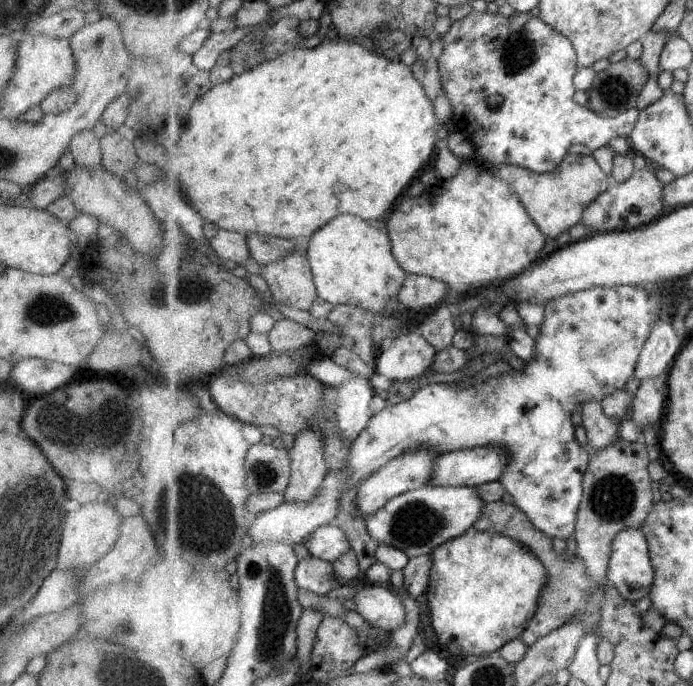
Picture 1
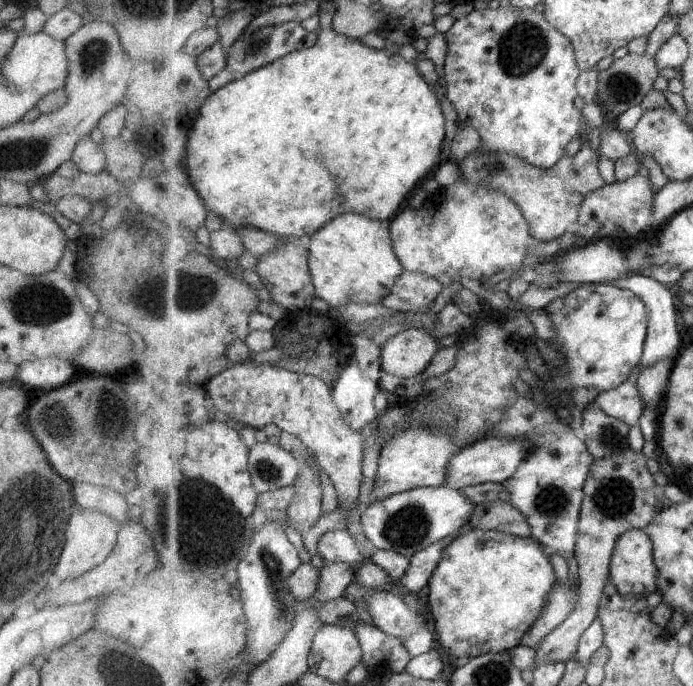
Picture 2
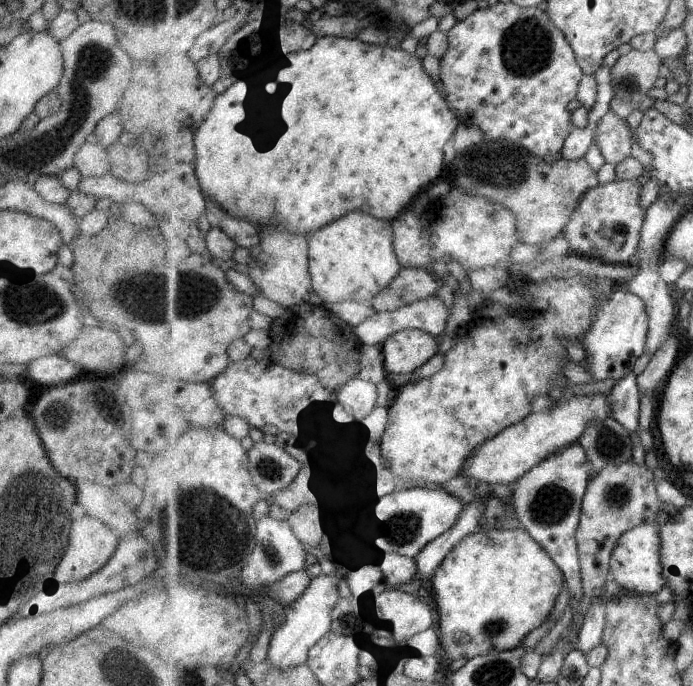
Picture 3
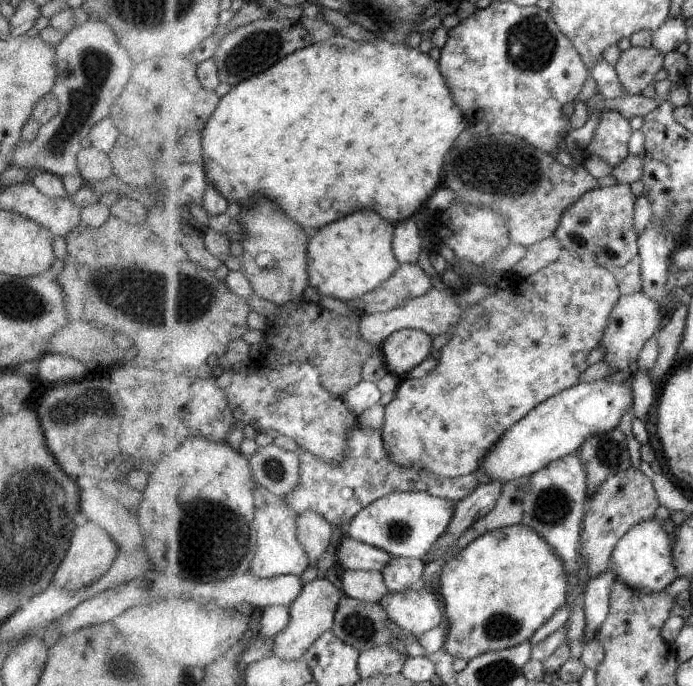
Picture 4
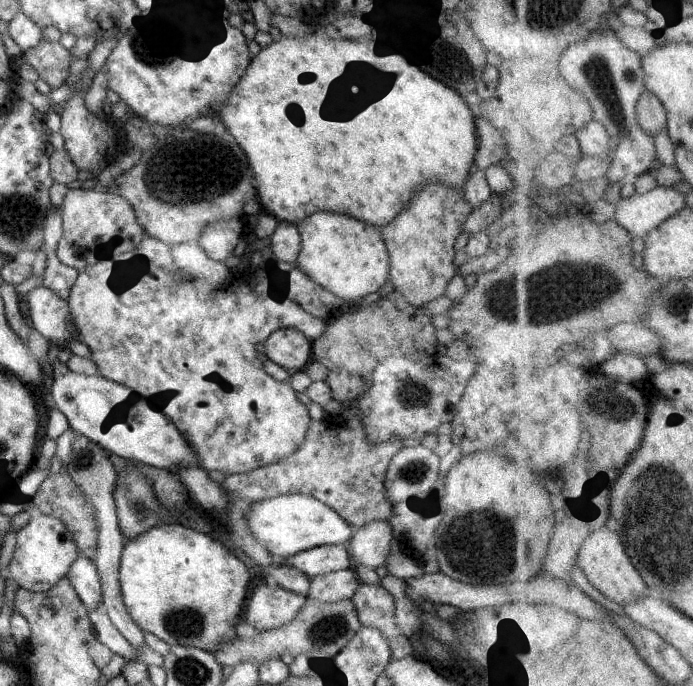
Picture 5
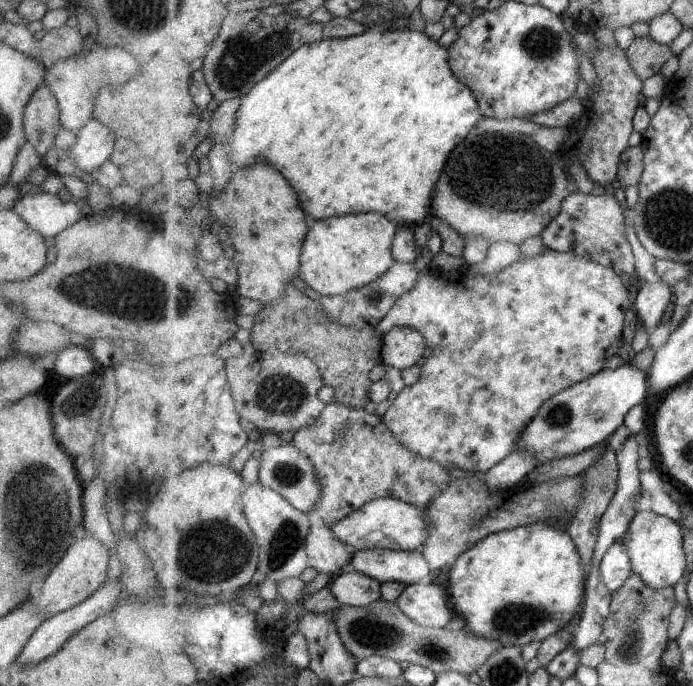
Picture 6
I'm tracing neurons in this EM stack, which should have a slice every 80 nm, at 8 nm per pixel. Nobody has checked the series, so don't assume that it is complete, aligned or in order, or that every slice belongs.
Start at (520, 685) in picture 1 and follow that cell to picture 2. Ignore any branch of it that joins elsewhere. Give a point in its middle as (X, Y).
(621, 495)

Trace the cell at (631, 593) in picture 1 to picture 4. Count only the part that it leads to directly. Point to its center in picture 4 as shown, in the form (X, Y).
(644, 559)

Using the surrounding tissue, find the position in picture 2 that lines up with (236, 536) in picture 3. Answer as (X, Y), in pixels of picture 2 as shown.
(236, 536)

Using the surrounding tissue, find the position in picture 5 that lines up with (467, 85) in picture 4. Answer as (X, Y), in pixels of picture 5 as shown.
(225, 85)

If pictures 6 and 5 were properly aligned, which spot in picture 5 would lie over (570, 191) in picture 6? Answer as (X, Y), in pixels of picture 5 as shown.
(122, 191)

